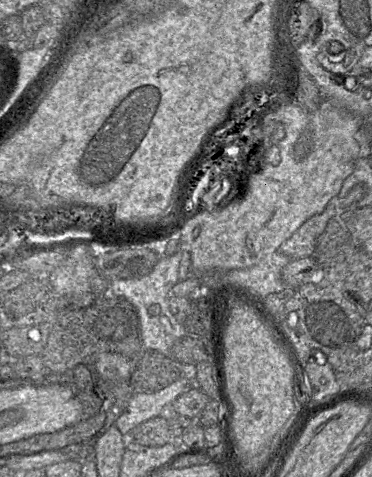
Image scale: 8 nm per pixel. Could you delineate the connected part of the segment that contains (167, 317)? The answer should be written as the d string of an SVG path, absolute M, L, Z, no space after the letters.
M179 248L173 255L162 257L152 271L143 277L108 281L109 294L125 298L134 306L144 351L156 351L171 356L173 345L187 335L183 323L179 323L170 311L170 297L173 286L179 282L181 259L182 248Z

